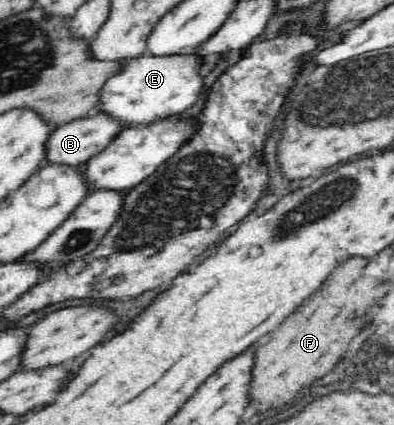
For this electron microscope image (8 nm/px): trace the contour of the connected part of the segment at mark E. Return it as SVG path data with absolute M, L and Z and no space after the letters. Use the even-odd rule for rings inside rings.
M194 54L161 57L142 55L123 61L119 72L104 82L94 113L104 113L110 119L120 121L122 128L149 125L190 108L202 94L202 78L200 59Z

